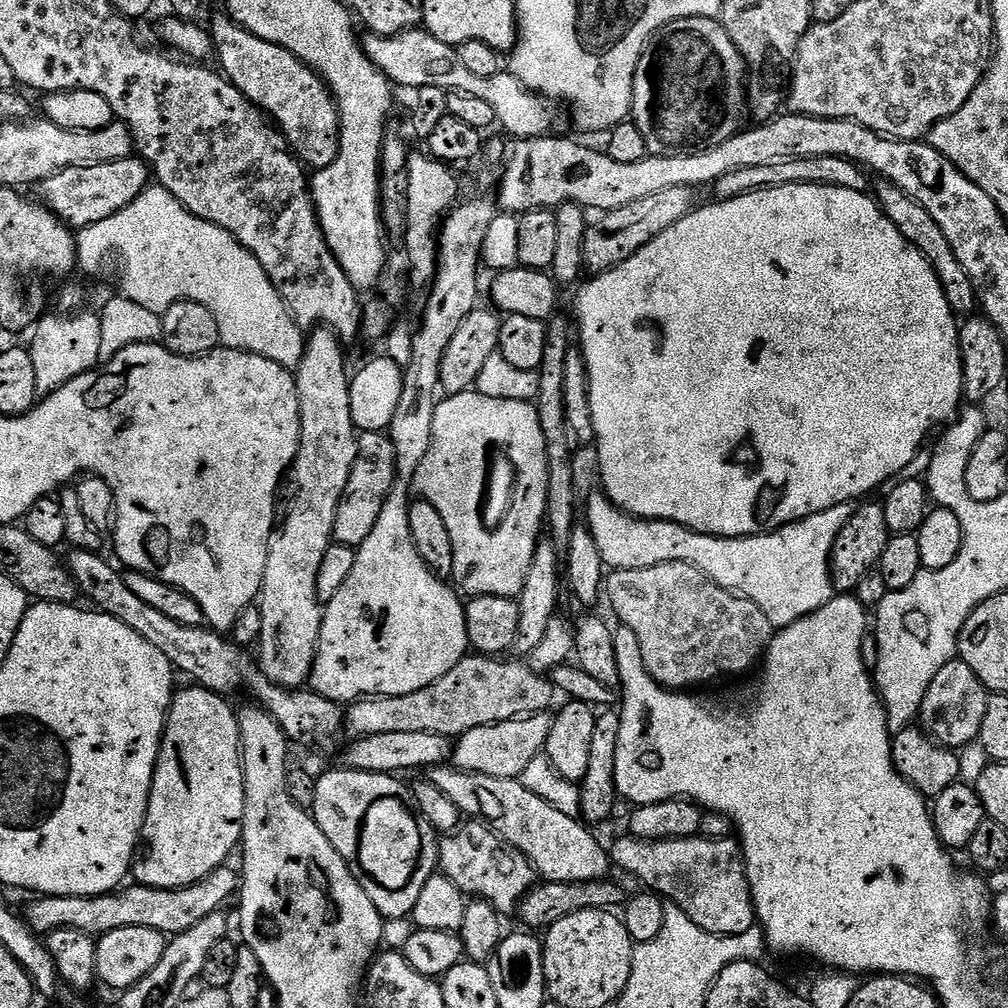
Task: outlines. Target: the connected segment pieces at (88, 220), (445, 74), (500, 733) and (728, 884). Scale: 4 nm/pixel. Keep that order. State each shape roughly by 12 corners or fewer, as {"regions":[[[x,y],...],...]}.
{"regions":[[[129,158],[44,176],[39,199],[69,228],[102,222],[149,187]],[[423,26],[366,36],[393,85],[474,94],[516,140],[547,136],[553,101],[511,70],[462,66]],[[552,716],[483,724],[458,737],[463,772],[514,780],[547,749]],[[739,839],[640,840],[610,860],[702,930],[757,923]]]}

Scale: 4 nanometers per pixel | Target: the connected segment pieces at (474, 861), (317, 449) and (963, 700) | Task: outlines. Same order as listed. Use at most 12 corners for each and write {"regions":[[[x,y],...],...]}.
{"regions":[[[487,824],[440,840],[465,897],[515,913],[536,868]],[[319,327],[294,372],[300,445],[268,548],[258,667],[303,689],[318,570],[358,458],[345,345]],[[965,660],[938,670],[919,723],[937,744],[980,739],[988,689]]]}

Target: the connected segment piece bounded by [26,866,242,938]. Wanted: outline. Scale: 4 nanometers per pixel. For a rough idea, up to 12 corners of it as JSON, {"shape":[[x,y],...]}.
{"shape":[[232,866],[181,888],[133,883],[107,896],[40,896],[37,934],[94,937],[146,926],[171,938],[242,887]]}

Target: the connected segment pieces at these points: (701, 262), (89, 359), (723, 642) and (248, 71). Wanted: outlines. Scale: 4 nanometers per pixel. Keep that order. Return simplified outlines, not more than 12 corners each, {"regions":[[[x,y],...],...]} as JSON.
{"regions":[[[868,192],[712,202],[581,283],[603,495],[865,499],[964,400]],[[94,311],[45,314],[31,329],[38,397],[100,364]],[[677,560],[615,569],[606,600],[663,688],[751,673],[757,604]],[[220,13],[223,75],[271,117],[296,159],[330,166],[340,115],[290,49]]]}

